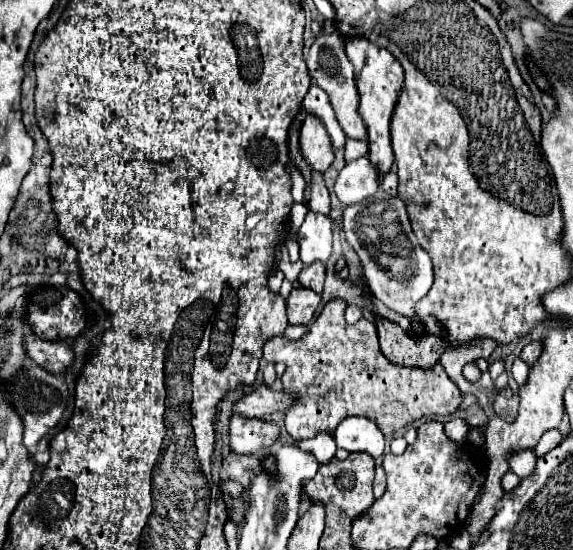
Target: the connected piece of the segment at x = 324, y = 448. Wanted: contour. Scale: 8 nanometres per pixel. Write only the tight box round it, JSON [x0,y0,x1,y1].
[296,434,336,464]

